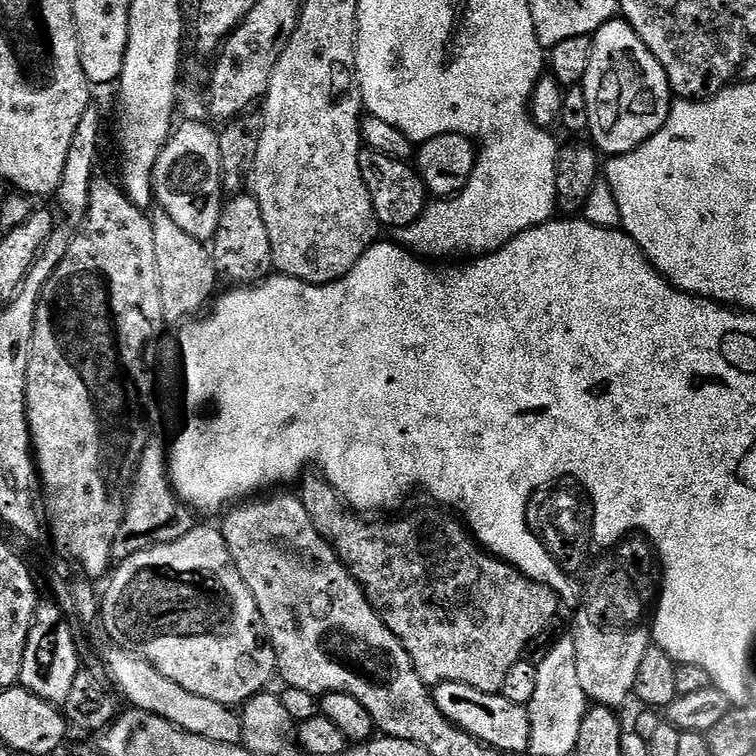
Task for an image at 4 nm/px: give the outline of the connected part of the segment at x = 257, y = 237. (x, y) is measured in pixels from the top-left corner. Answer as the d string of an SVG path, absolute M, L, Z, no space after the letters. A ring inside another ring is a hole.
M236 194L225 203L218 230L211 241L212 257L217 273L236 286L259 284L273 275L270 234L266 234L266 221L262 219L262 206L251 194Z

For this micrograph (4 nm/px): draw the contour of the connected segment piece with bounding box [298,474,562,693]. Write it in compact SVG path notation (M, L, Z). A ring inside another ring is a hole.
M305 475L298 484L302 506L306 506L318 534L332 543L342 563L351 570L382 622L386 622L402 646L406 646L424 683L435 686L458 682L474 686L474 690L503 693L510 666L525 659L532 640L551 629L548 627L556 611L562 607L556 592L542 582L534 582L512 564L485 552L476 543L463 519L457 518L451 511L416 512L413 516L397 515L395 518L365 518L340 499L323 475L311 475Z

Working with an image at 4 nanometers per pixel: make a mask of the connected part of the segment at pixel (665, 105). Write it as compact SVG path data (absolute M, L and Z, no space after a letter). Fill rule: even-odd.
M623 18L608 20L592 36L590 70L586 70L582 87L588 103L588 132L591 143L608 158L633 152L651 138L666 122L674 103L674 93L663 66L656 61L652 51Z

